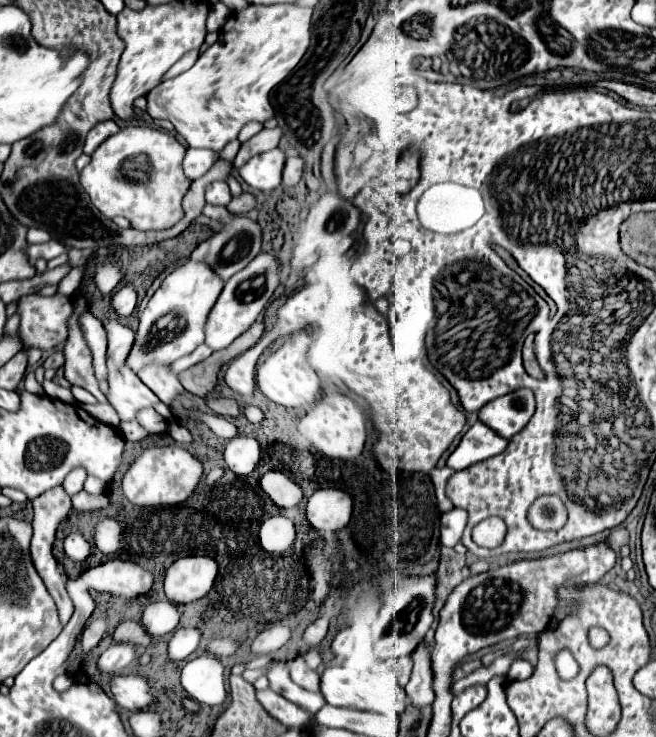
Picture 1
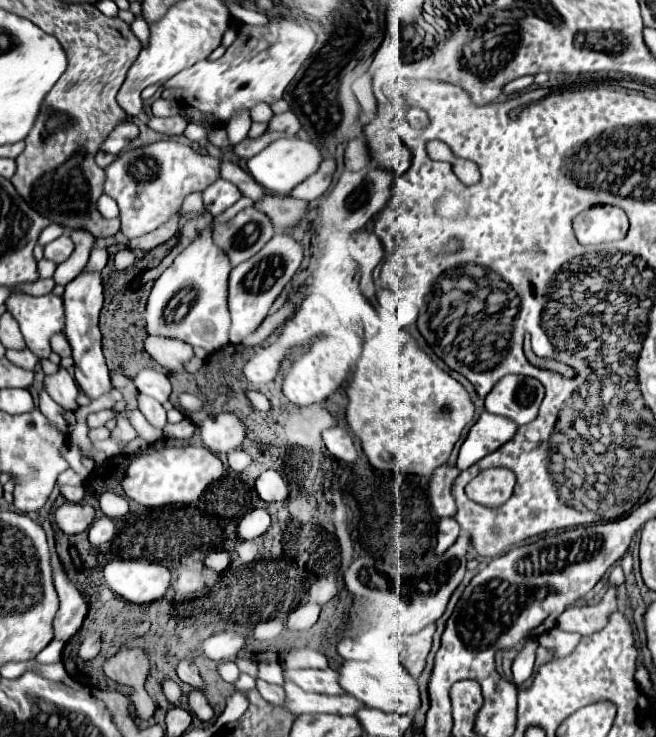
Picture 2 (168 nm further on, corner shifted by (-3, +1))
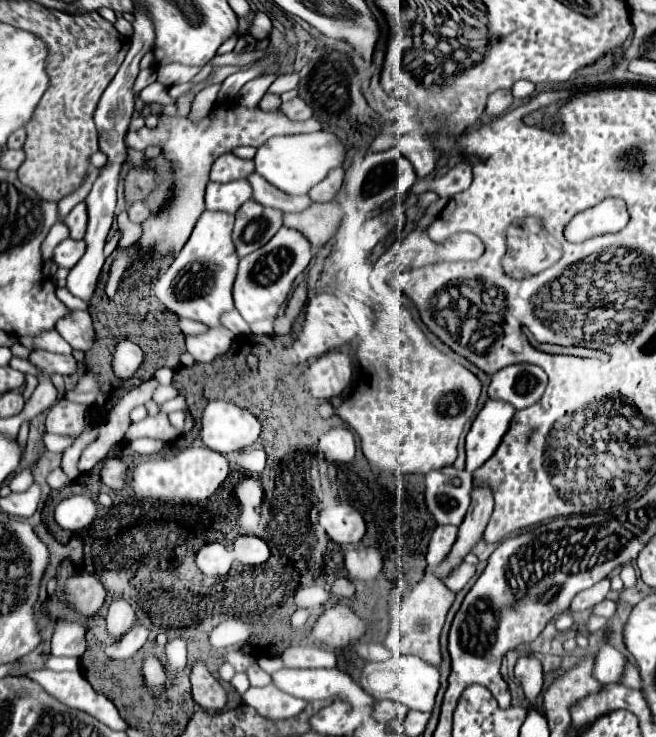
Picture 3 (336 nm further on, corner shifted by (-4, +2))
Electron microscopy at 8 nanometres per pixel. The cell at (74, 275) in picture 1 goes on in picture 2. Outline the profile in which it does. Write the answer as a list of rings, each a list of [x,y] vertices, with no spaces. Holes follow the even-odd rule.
[[[94,248],[92,254],[90,254],[90,260],[88,260],[88,264],[86,264],[84,270],[100,272],[100,270],[106,266],[106,260],[108,260],[108,252],[106,252],[106,250],[98,250],[98,248]]]

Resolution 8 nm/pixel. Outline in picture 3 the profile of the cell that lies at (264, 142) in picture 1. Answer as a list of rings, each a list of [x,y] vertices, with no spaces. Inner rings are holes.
[[[295,97],[287,103],[281,105],[281,109],[291,117],[291,119],[309,119],[313,115],[313,109],[301,99],[301,97]]]

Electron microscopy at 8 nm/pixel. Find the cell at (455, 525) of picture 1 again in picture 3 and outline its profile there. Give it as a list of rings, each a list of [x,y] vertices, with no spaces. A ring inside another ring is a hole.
[[[437,525],[435,527],[431,541],[429,541],[427,557],[425,557],[429,569],[435,569],[439,563],[445,561],[445,557],[451,551],[455,541],[457,541],[457,527],[453,527],[453,525]]]

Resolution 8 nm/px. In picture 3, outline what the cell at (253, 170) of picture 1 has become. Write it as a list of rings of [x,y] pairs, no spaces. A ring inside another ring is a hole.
[[[313,131],[301,135],[283,135],[271,137],[265,145],[259,147],[255,155],[255,171],[265,177],[277,189],[291,195],[307,195],[313,185],[323,181],[331,169],[337,169],[345,161],[347,147],[331,131]]]

